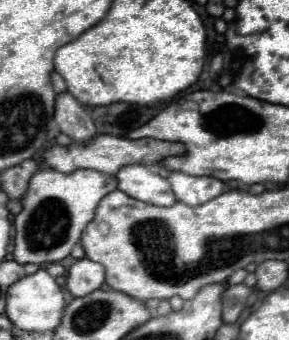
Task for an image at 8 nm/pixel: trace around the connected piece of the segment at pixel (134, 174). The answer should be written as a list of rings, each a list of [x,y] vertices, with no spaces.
[[[127,166],[127,170],[119,170],[119,188],[131,198],[139,198],[143,202],[155,206],[173,206],[177,202],[167,178],[153,172],[149,166]]]

